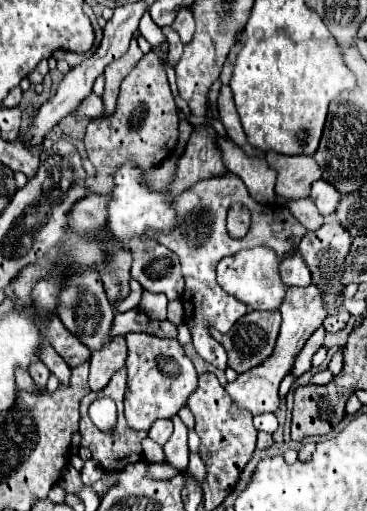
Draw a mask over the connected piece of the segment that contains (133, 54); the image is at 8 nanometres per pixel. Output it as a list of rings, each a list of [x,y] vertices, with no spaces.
[[[133,39],[129,51],[121,59],[117,59],[117,61],[113,61],[113,63],[109,63],[105,67],[105,79],[107,79],[107,83],[105,83],[103,101],[105,101],[107,115],[111,115],[115,111],[115,103],[117,103],[117,95],[119,95],[119,85],[121,85],[123,77],[137,65],[137,61],[141,57],[143,57],[143,53],[141,53],[137,41]]]

